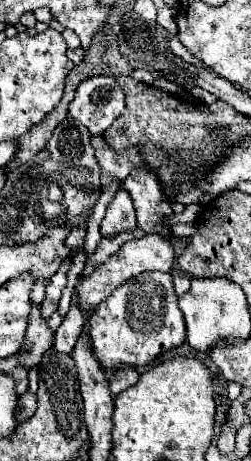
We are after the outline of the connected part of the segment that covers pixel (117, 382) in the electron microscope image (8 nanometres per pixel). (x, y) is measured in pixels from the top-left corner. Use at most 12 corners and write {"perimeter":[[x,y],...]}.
{"perimeter":[[135,367],[115,369],[109,377],[111,395],[137,383]]}

